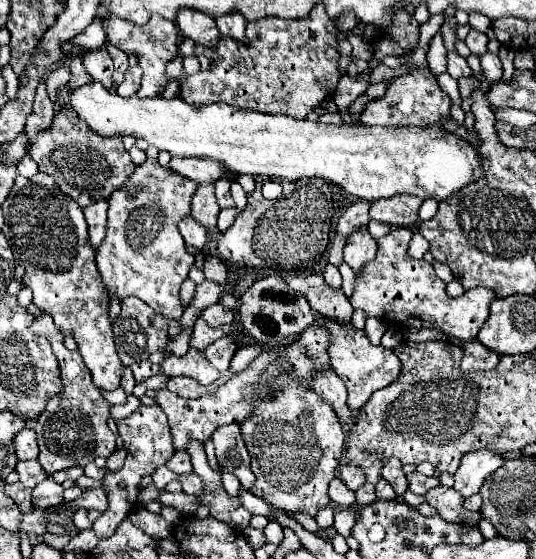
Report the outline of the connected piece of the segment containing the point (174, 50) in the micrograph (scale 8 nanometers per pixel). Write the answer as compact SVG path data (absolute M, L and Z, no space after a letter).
M118 16L106 18L106 36L108 42L120 48L126 56L136 56L138 66L142 68L142 86L138 90L138 98L148 98L148 96L160 96L164 86L168 84L166 78L166 64L178 54L178 44L180 44L180 32L174 22L162 18L162 16L152 16L148 24L144 26L134 26Z

